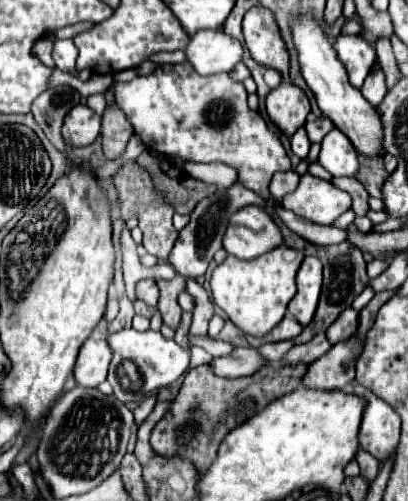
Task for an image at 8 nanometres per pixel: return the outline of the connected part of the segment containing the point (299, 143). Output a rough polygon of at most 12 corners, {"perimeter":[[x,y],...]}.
{"perimeter":[[305,128],[291,136],[291,150],[299,158],[307,158],[309,138]]}

